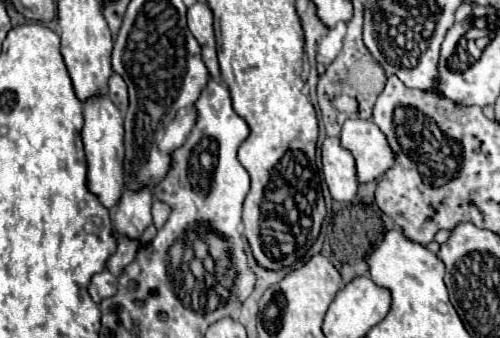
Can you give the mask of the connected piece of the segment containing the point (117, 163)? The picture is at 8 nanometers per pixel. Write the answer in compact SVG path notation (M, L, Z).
M107 93L93 95L91 99L85 101L83 107L83 145L85 145L85 155L89 163L89 189L101 199L101 203L109 209L115 205L121 197L123 191L123 115L121 111L111 103Z

